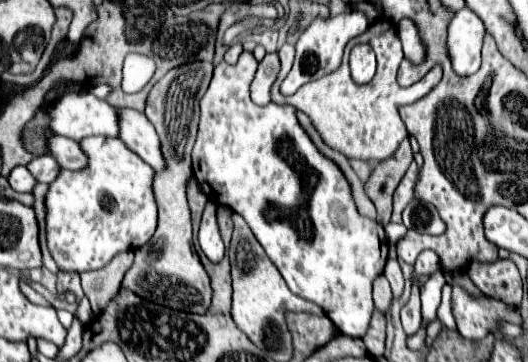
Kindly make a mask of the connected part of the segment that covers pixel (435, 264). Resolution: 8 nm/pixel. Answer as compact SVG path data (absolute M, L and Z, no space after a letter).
M423 251L417 261L415 261L415 271L419 275L433 275L437 271L441 271L439 267L439 257L433 251Z

